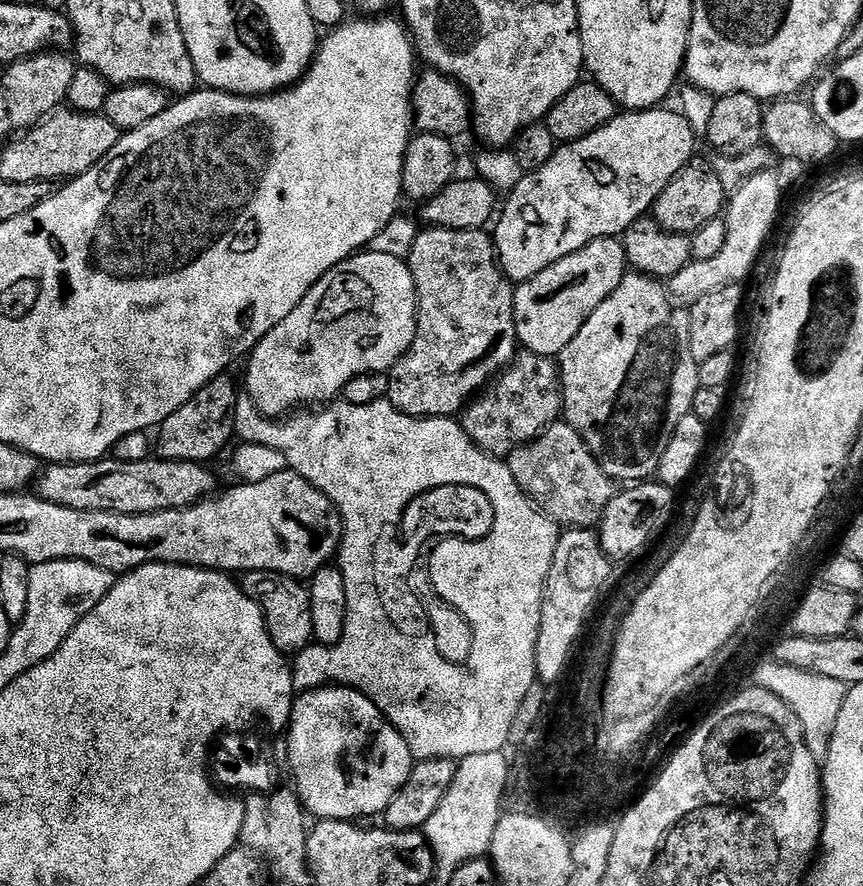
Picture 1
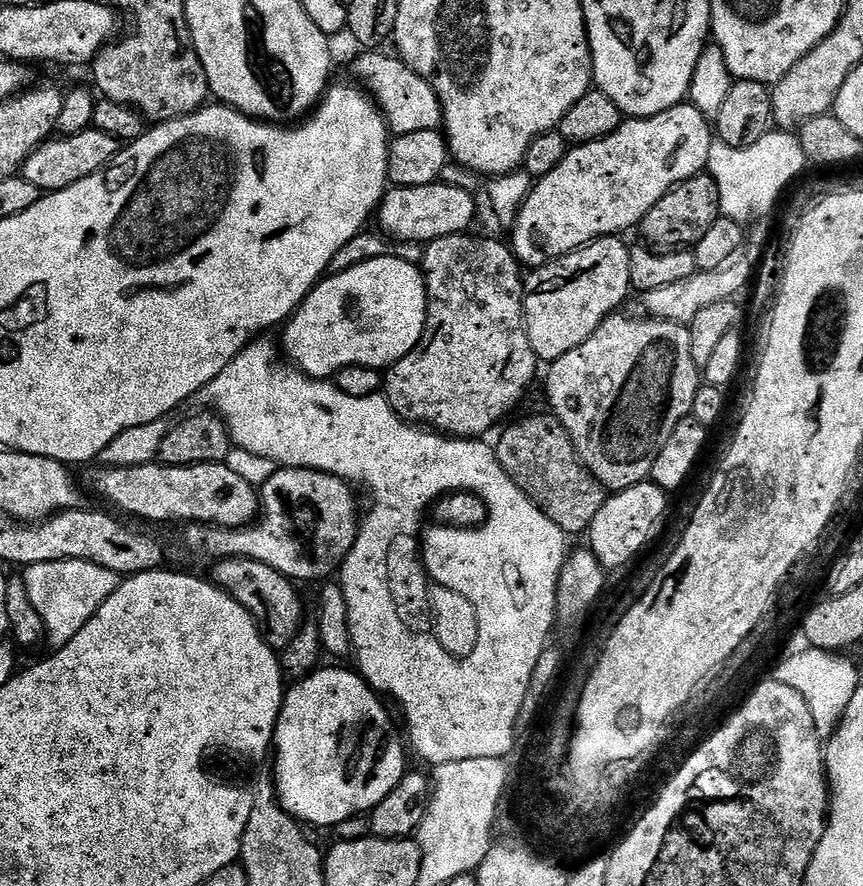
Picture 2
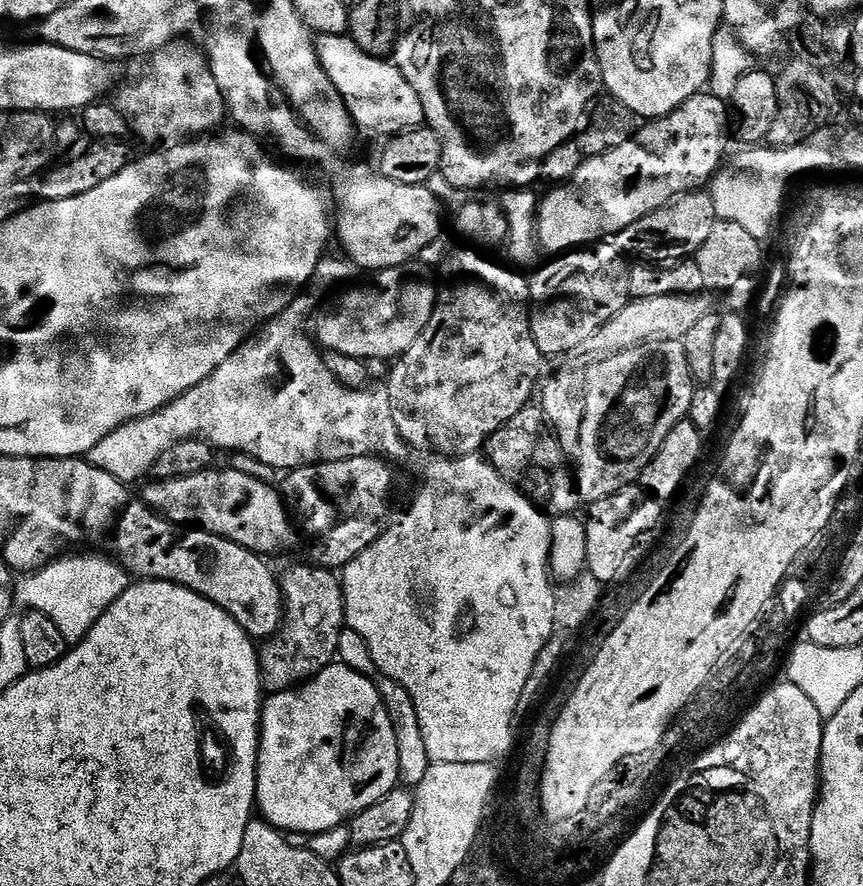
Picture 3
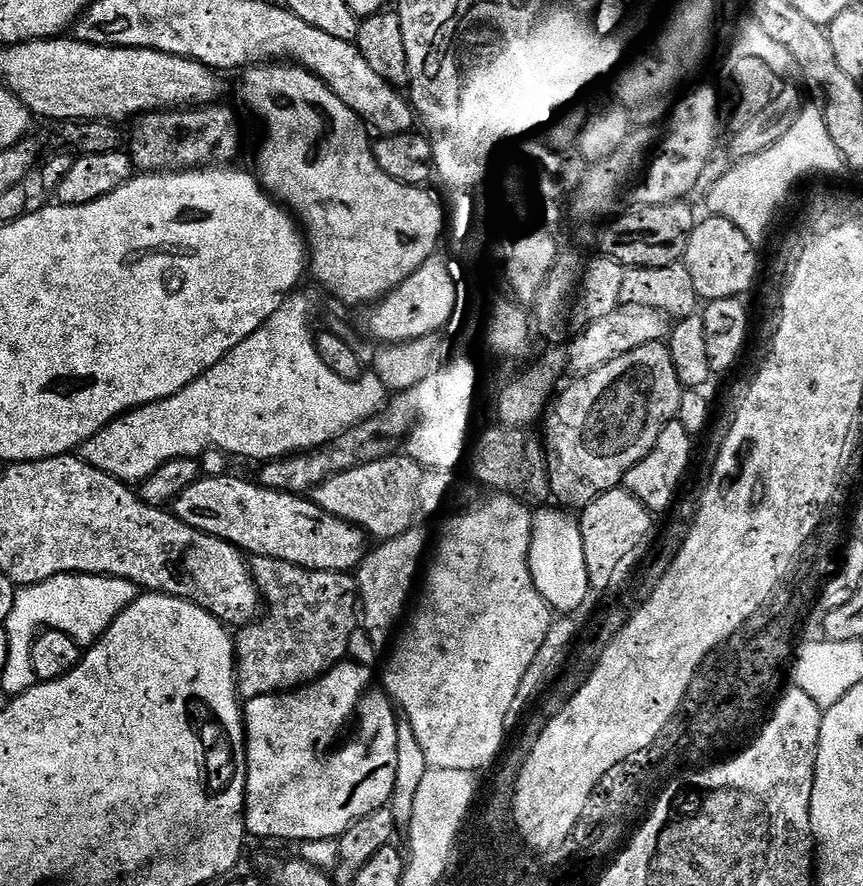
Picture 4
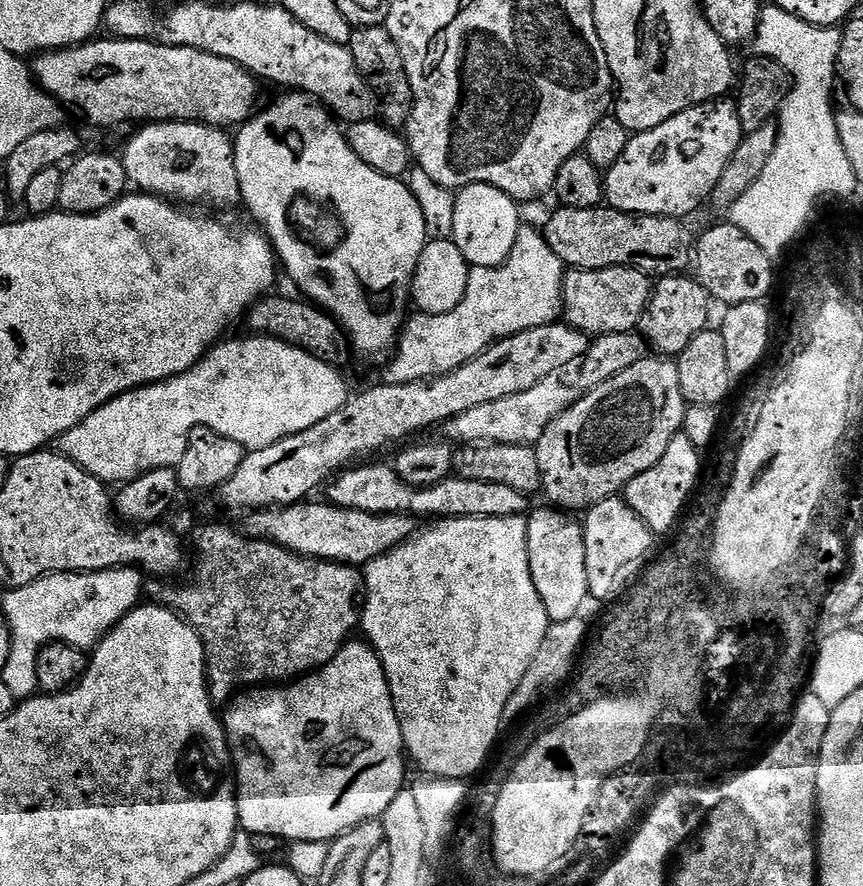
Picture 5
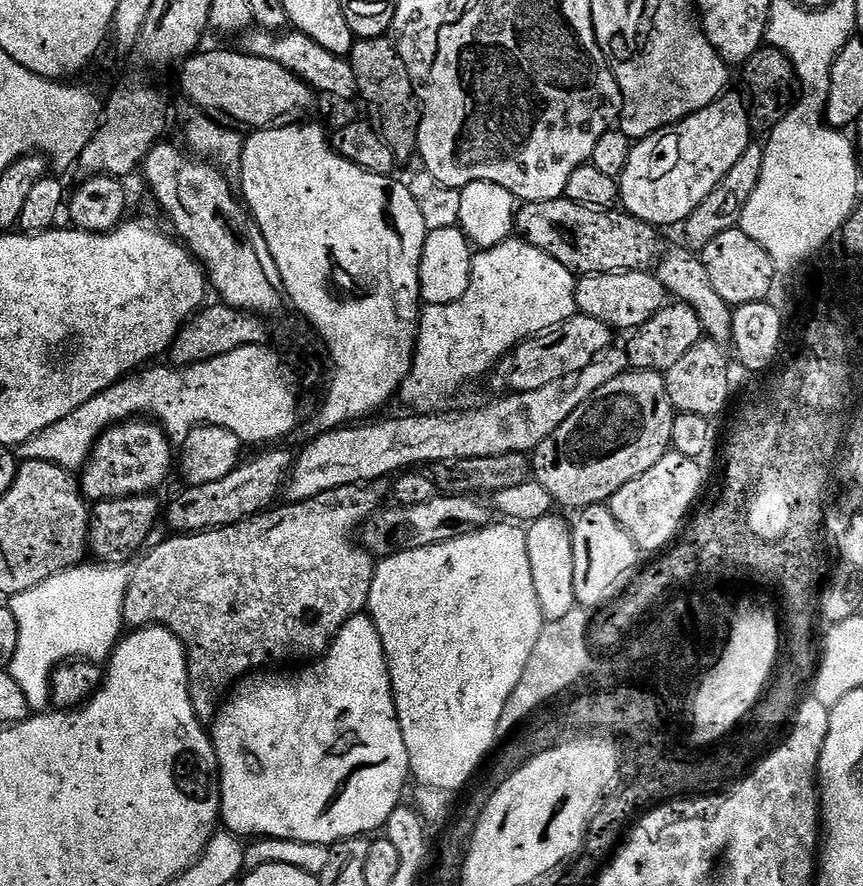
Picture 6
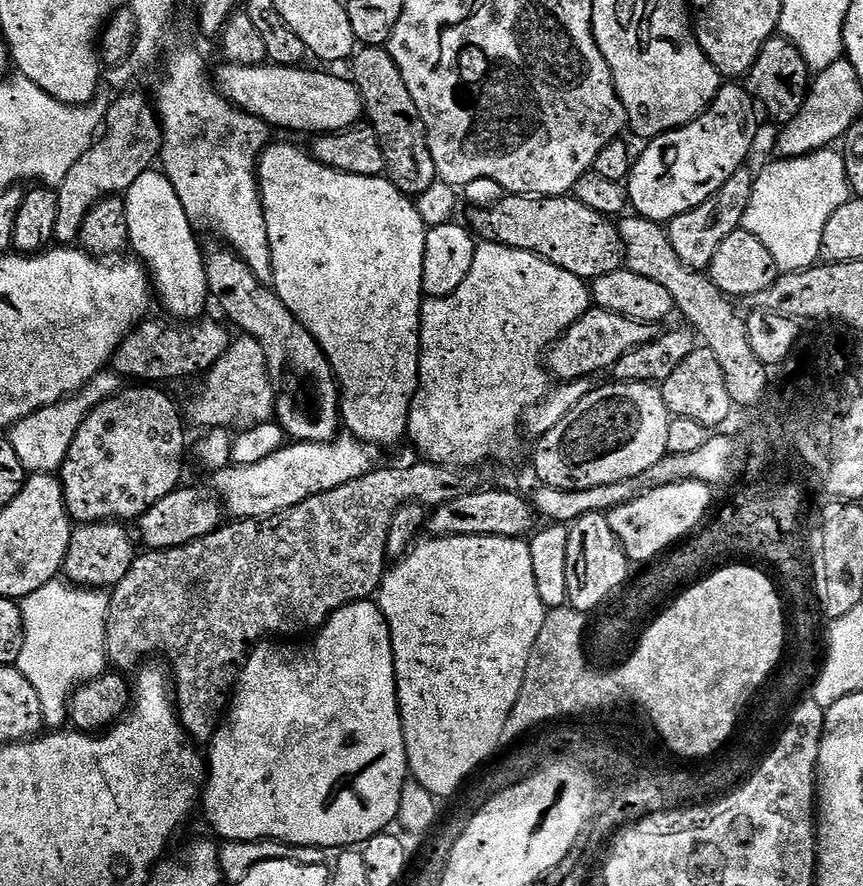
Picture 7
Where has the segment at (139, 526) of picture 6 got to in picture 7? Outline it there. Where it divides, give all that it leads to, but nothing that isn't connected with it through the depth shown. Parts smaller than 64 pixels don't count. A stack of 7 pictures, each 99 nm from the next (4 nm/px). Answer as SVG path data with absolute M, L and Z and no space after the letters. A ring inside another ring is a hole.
M103 520L93 524L76 524L70 538L70 550L66 550L62 576L69 584L82 588L111 590L115 588L130 570L136 560L137 541L127 532L123 523L115 520ZM136 543L136 544L135 544Z

